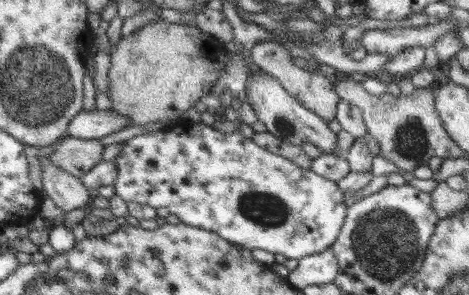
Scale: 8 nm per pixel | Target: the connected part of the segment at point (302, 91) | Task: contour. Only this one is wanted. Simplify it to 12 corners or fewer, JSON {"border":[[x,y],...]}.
{"border":[[257,42],[251,60],[323,120],[340,101],[332,81],[293,64],[289,49]]}

